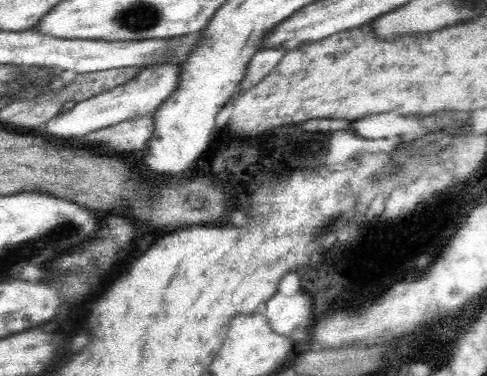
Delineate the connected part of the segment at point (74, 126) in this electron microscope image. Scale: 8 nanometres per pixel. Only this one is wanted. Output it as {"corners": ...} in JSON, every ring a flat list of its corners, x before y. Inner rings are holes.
{"corners":[[181,64,157,65,143,69,124,85,97,94,89,100,83,100,75,104,72,110,55,116,53,120,46,122,46,130,57,140,75,140,135,117,153,117,153,114,165,104,165,100,179,90,179,82,181,82]]}

